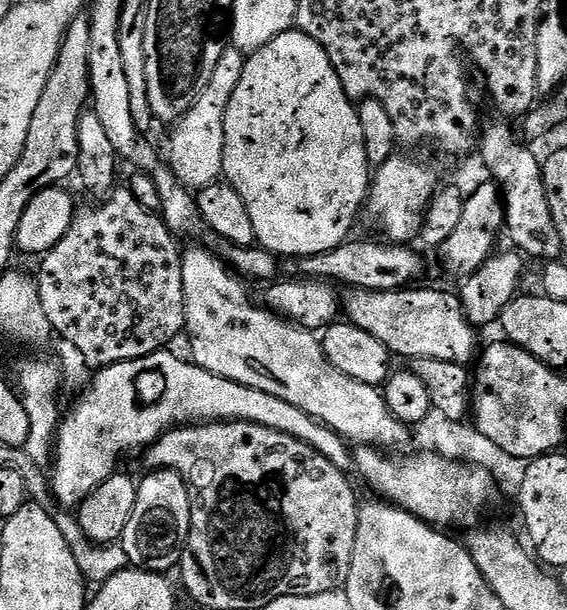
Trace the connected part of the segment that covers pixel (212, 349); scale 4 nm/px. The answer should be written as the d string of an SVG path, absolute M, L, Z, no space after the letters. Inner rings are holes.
M191 248L183 252L181 278L187 315L185 336L191 339L190 359L197 367L221 378L229 378L241 386L265 390L265 394L273 394L297 406L297 410L305 410L305 414L332 428L336 436L342 436L348 442L356 440L356 445L395 450L391 448L403 448L410 442L412 429L389 411L379 388L357 382L357 378L349 378L349 374L341 374L341 370L337 370L337 366L325 358L320 337L312 329L292 324L266 307L258 308L247 297L248 285L220 257L219 260L207 248Z

